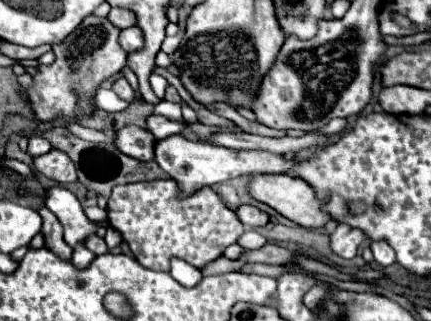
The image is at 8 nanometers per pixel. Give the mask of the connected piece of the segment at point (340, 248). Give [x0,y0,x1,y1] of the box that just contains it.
[330,223,366,259]

